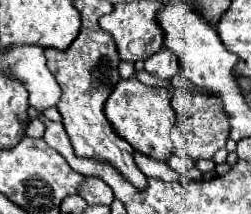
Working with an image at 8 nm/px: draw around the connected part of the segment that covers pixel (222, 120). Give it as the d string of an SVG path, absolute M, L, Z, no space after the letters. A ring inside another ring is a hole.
M179 87L179 89L173 89L171 103L177 113L177 123L175 123L175 127L179 127L177 133L183 133L185 137L185 149L183 149L185 155L189 155L193 161L211 159L217 149L225 147L231 127L229 127L229 119L227 119L221 99L203 91Z

